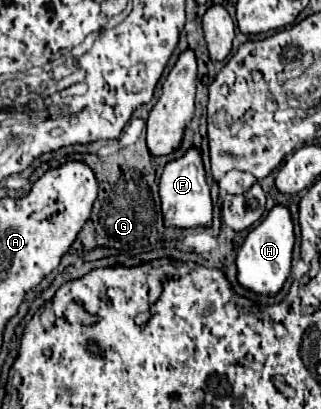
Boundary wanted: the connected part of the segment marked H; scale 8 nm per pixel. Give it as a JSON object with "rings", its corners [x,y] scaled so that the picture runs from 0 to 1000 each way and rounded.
{"rings":[[[860,501],[835,521],[835,531],[773,570],[760,599],[741,614],[741,628],[735,628],[741,692],[798,721],[854,726],[860,716],[872,716],[891,682],[903,677],[910,604],[916,604],[916,550],[910,550],[903,521],[891,506]]]}

